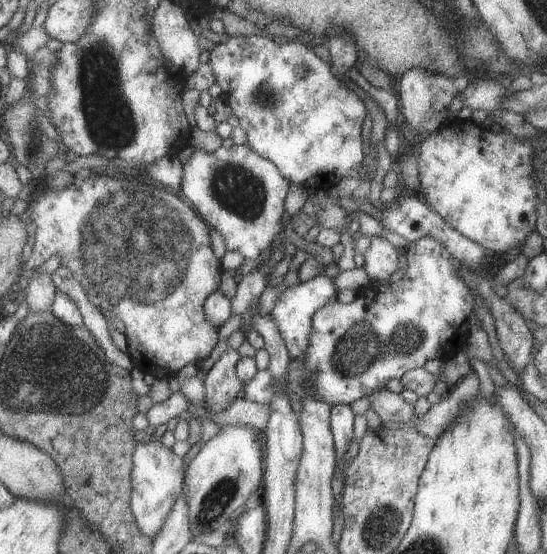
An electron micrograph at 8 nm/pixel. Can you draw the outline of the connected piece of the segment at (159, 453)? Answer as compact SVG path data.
M137 441L135 450L133 451L133 468L131 472L131 510L136 518L139 530L149 538L153 538L161 526L165 524L167 516L171 514L177 498L182 491L182 484L184 483L185 460L176 455L171 448L167 448L161 441L147 442L147 444Z

